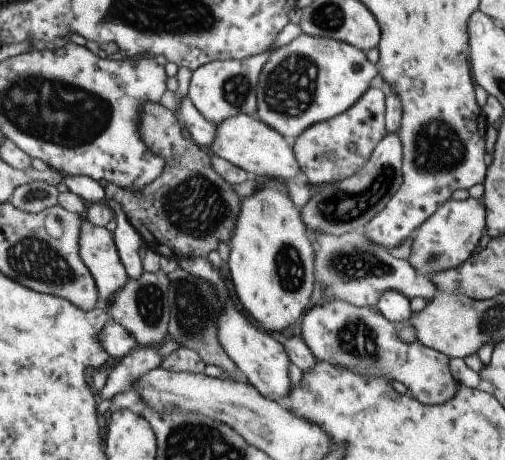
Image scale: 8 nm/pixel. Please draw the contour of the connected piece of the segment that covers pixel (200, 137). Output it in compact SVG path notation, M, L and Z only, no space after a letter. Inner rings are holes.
M187 96L182 98L182 102L180 102L175 114L181 126L184 125L184 128L188 130L188 134L191 134L191 140L198 147L208 150L210 144L212 144L212 138L214 138L214 124L207 122L200 116Z

